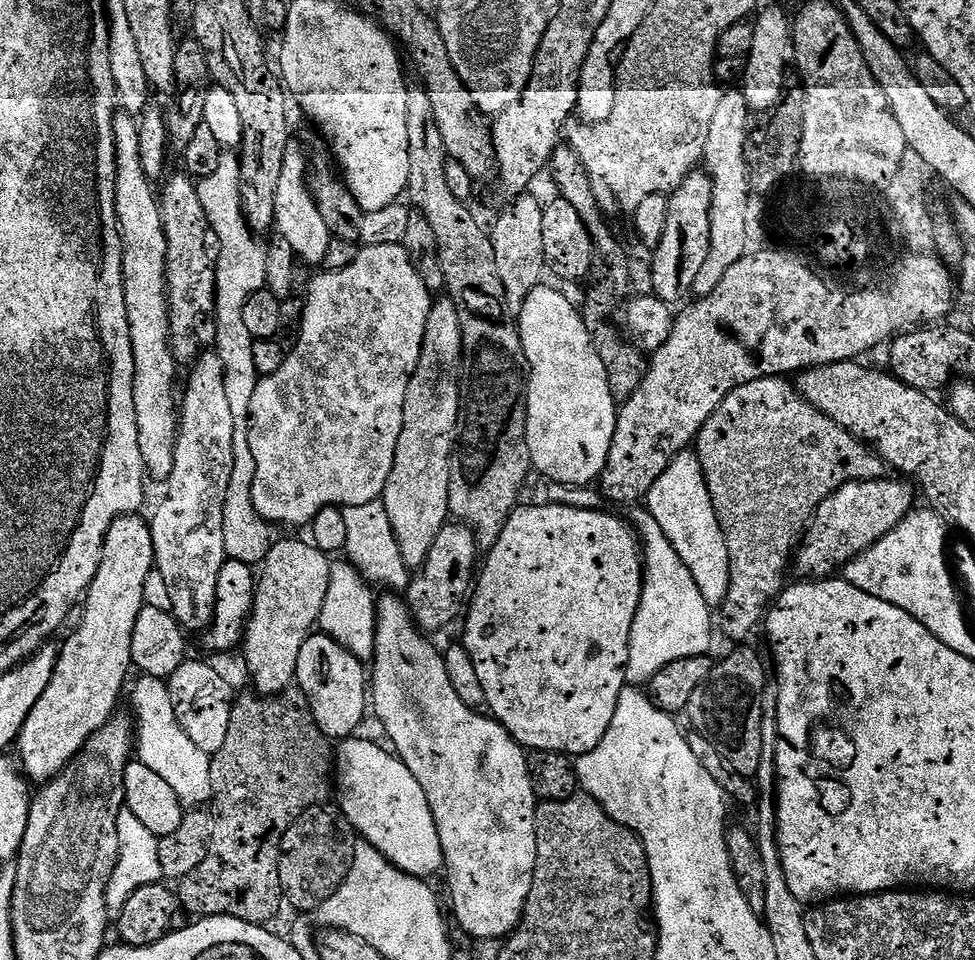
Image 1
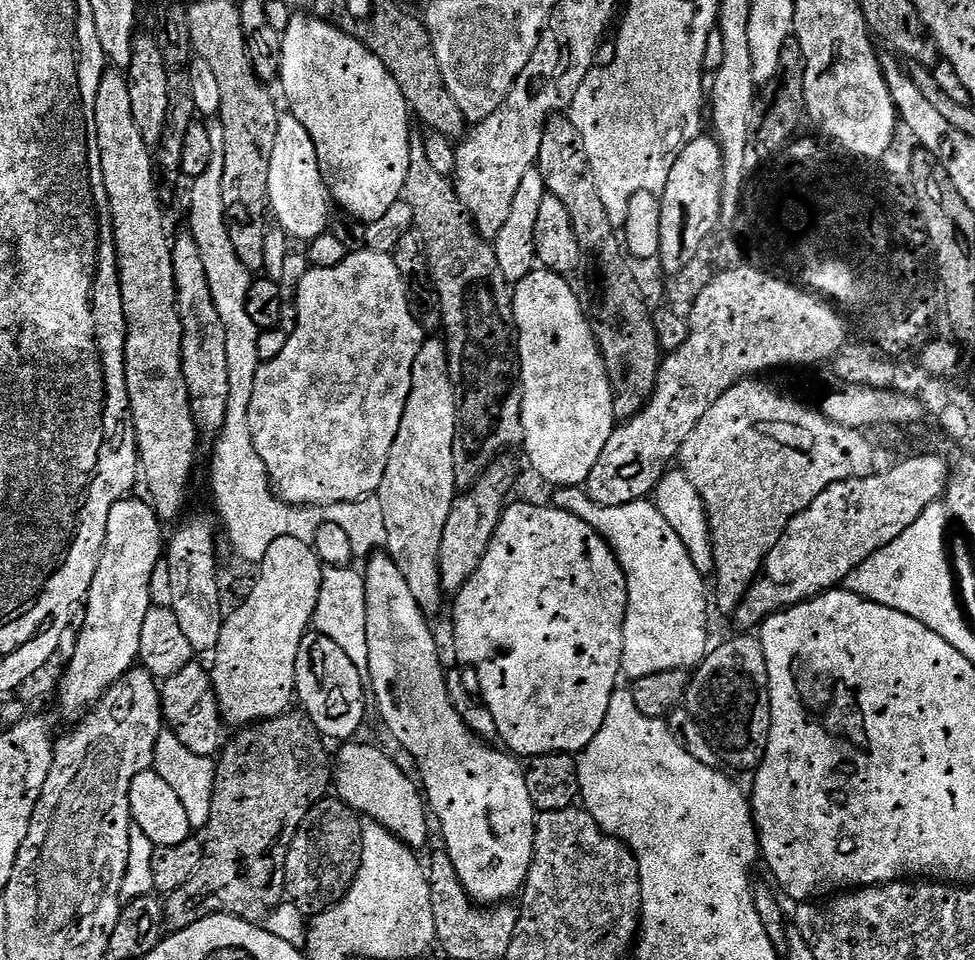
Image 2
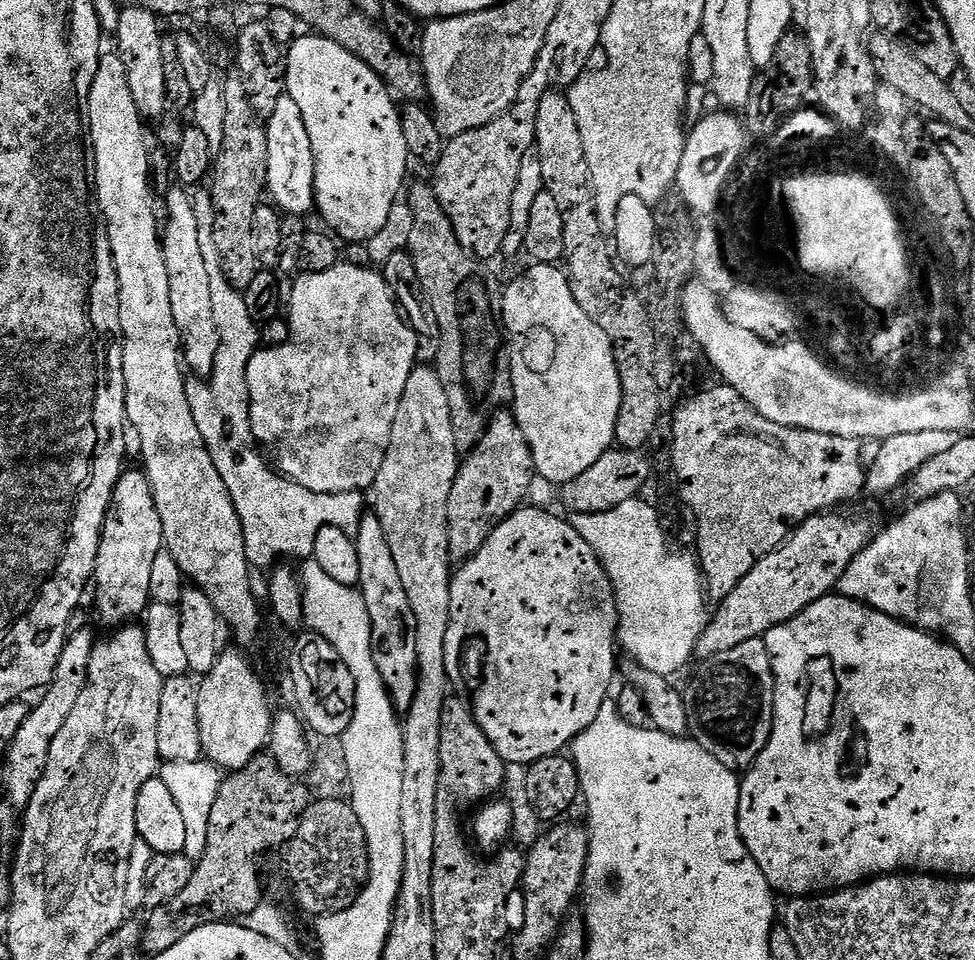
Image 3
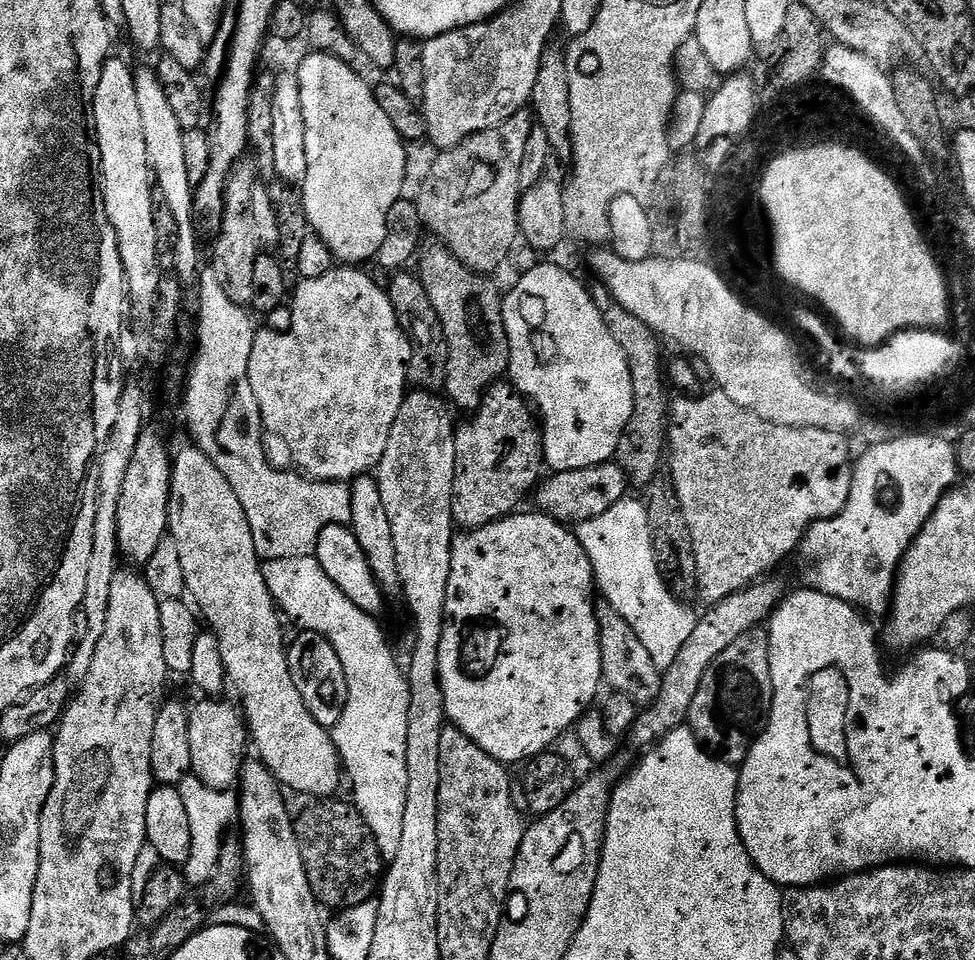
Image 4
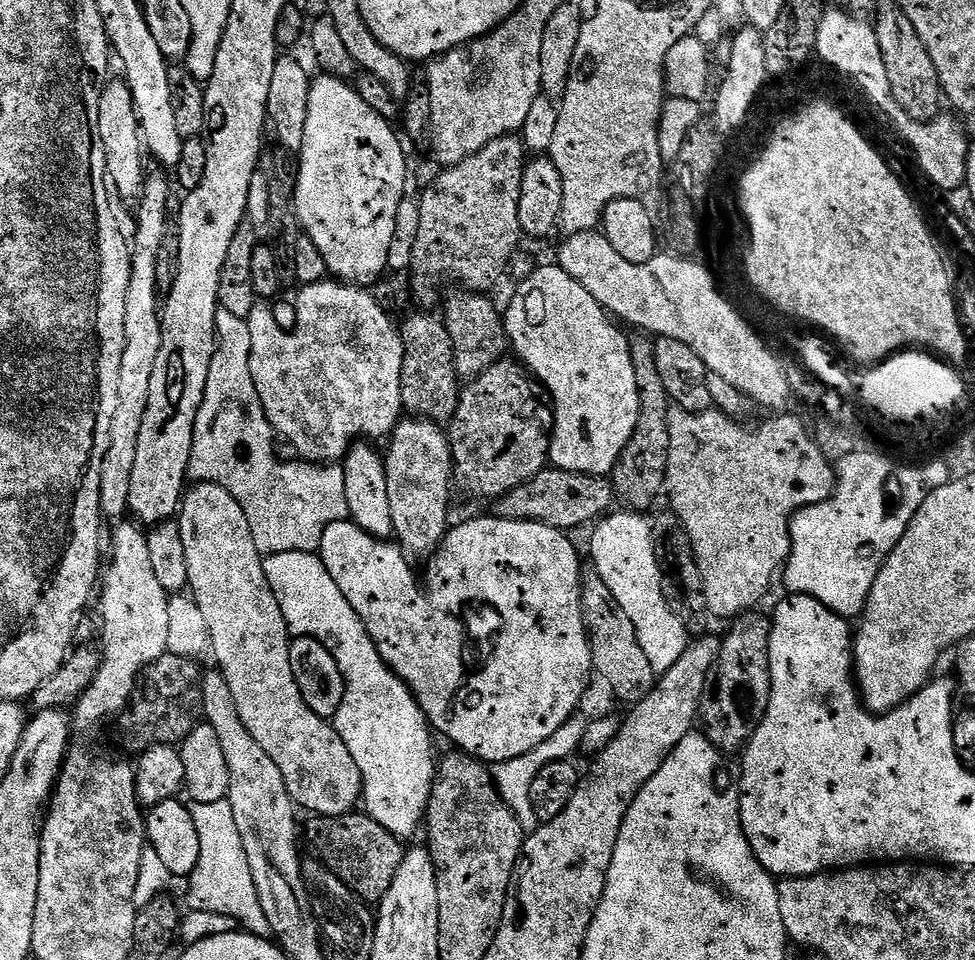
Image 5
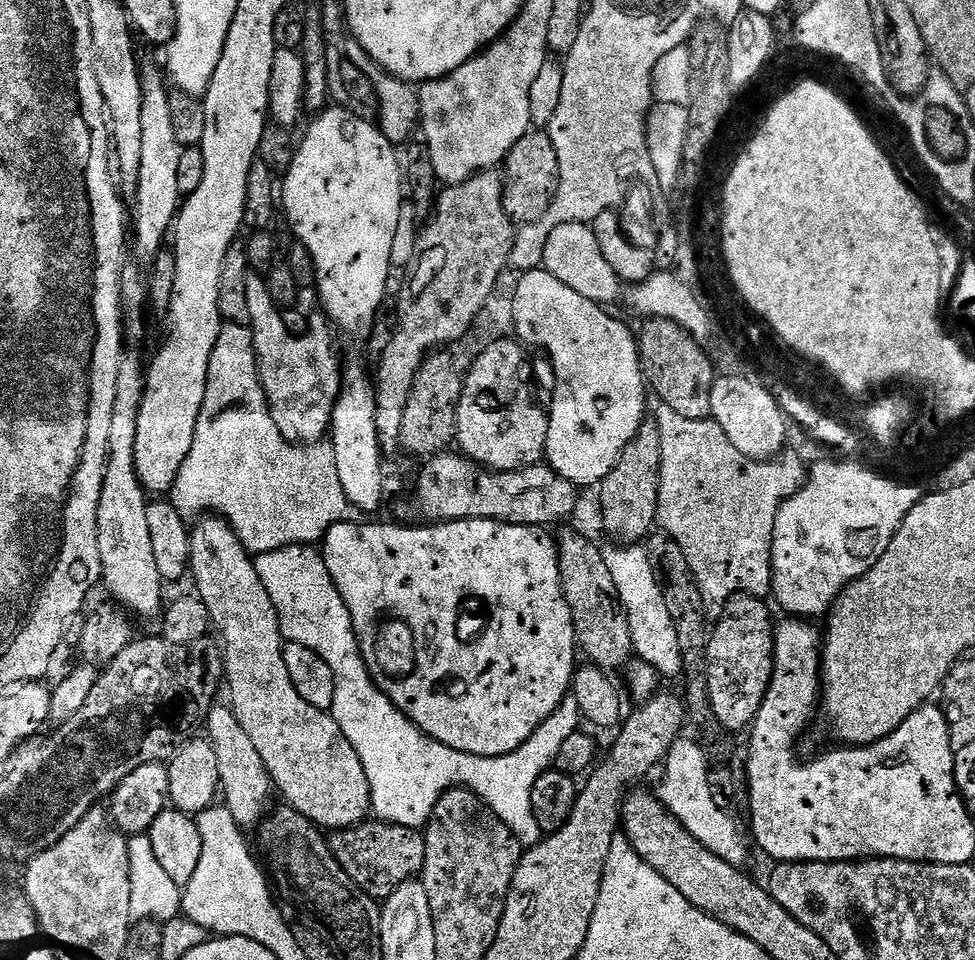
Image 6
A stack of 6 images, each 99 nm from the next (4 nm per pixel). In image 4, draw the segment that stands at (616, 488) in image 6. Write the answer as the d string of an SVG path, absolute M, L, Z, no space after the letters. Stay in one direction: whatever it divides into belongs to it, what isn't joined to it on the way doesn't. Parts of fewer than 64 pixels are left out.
M596 286L591 289L591 293L610 334L614 334L626 354L626 362L630 366L630 382L634 386L634 414L630 414L630 422L626 422L626 430L618 442L614 460L633 485L648 486L657 479L660 459L663 456L665 459L666 429L670 423L670 396L664 393L666 372L662 367L662 360L660 364L661 341L652 328L642 322L642 318L634 318L634 314L621 306L607 288Z

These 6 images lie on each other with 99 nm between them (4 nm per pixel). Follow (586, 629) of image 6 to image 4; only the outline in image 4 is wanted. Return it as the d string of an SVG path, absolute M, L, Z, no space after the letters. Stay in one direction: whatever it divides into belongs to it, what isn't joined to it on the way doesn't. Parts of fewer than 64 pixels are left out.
M607 602L597 603L596 622L598 638L600 639L600 654L602 656L603 683L608 684L613 693L625 695L630 702L637 706L650 706L660 693L660 677L662 669L654 666L654 658L646 651L646 646L638 642L638 634Z

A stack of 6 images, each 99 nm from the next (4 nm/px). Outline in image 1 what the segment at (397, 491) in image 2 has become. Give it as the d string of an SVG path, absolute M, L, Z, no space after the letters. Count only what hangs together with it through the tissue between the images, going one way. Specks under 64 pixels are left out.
M451 298L437 299L428 311L426 318L426 334L422 342L422 354L418 358L418 366L410 378L410 386L406 390L406 406L402 418L402 434L398 434L398 446L394 450L394 466L390 470L390 478L384 487L383 502L386 506L386 514L390 514L390 526L394 526L394 538L398 538L398 550L402 550L402 558L409 570L418 570L426 562L426 554L430 554L430 546L434 546L434 538L449 523L450 513L448 511L448 499L450 498L450 470L452 469L452 458L456 442L456 424L460 421L460 378L462 375L462 361L464 358L464 343L462 342L462 330L458 322L458 310Z

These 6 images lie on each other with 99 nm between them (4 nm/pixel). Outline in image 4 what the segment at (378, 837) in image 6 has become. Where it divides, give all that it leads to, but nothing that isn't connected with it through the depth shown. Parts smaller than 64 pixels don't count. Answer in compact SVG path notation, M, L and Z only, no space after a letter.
M328 798L323 802L313 803L313 808L306 809L301 816L297 815L294 823L302 866L306 868L306 878L310 882L310 890L314 890L316 901L325 909L343 910L358 906L377 895L386 871L386 860L380 855L378 842L359 810L351 803L343 804L338 799L340 798Z

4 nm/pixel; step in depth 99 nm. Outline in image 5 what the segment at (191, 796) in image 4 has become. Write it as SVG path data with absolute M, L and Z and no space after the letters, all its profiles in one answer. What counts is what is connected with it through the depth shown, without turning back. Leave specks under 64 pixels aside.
M227 800L193 803L191 805L194 827L198 830L198 866L192 871L192 893L188 900L198 911L213 911L237 920L239 927L254 936L272 936L270 918L258 902L258 890L254 886L254 874L250 874L250 862L246 862L246 850L242 850L242 838L234 823L234 810Z

